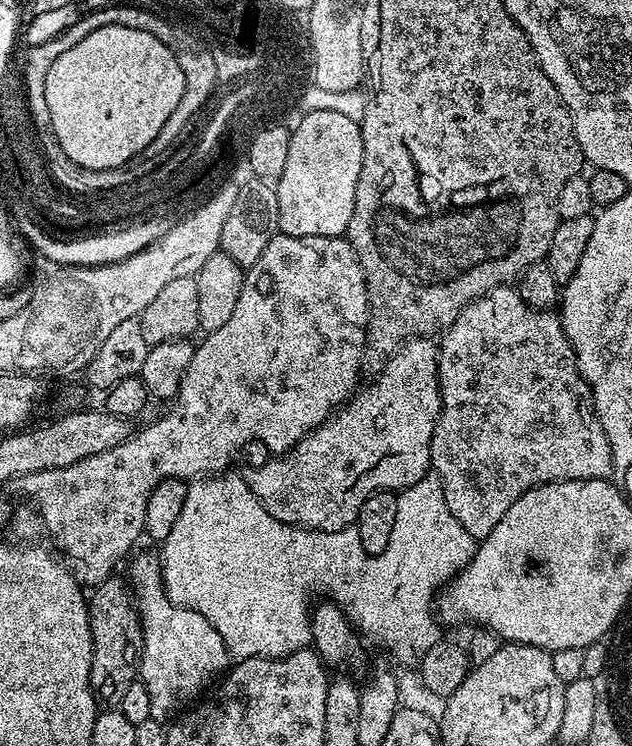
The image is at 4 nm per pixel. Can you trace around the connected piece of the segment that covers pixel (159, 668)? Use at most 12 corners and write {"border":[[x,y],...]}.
{"border":[[161,557],[126,564],[138,679],[164,722],[229,667],[222,634],[170,602]]}

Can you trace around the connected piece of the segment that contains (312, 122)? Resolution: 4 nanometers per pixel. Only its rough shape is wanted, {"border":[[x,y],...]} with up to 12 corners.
{"border":[[304,112],[274,187],[286,236],[344,236],[359,123]]}

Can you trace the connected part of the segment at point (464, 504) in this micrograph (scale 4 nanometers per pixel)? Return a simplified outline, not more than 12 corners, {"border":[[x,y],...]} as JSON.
{"border":[[505,286],[438,340],[431,471],[484,540],[612,451],[552,310]]}

